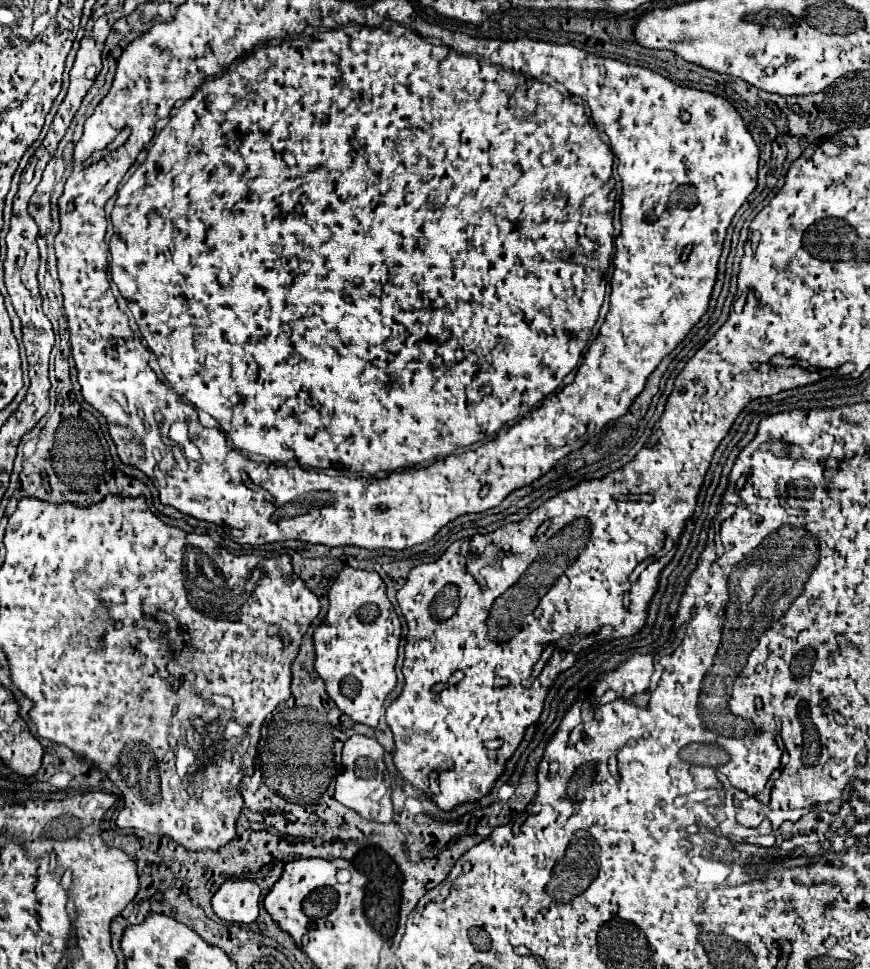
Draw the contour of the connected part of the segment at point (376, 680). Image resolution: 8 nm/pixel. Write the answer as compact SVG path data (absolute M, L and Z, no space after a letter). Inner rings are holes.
M345 566L335 584L329 590L329 612L319 628L315 628L313 642L315 642L315 670L323 678L327 694L333 698L337 708L351 716L351 720L377 726L389 694L397 686L395 676L395 662L397 662L397 648L401 640L401 624L393 610L393 604L389 602L385 594L385 582L377 572L367 570L355 570L351 566Z

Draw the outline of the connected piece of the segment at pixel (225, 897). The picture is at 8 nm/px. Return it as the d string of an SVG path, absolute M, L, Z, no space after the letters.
M229 880L213 896L215 914L225 922L255 922L259 918L261 888L251 880Z

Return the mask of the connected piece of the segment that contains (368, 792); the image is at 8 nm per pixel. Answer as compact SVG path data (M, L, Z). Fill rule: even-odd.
M351 736L343 746L343 772L337 776L335 784L335 798L341 804L375 822L389 822L393 818L391 776L383 762L383 754L385 750L375 738Z

